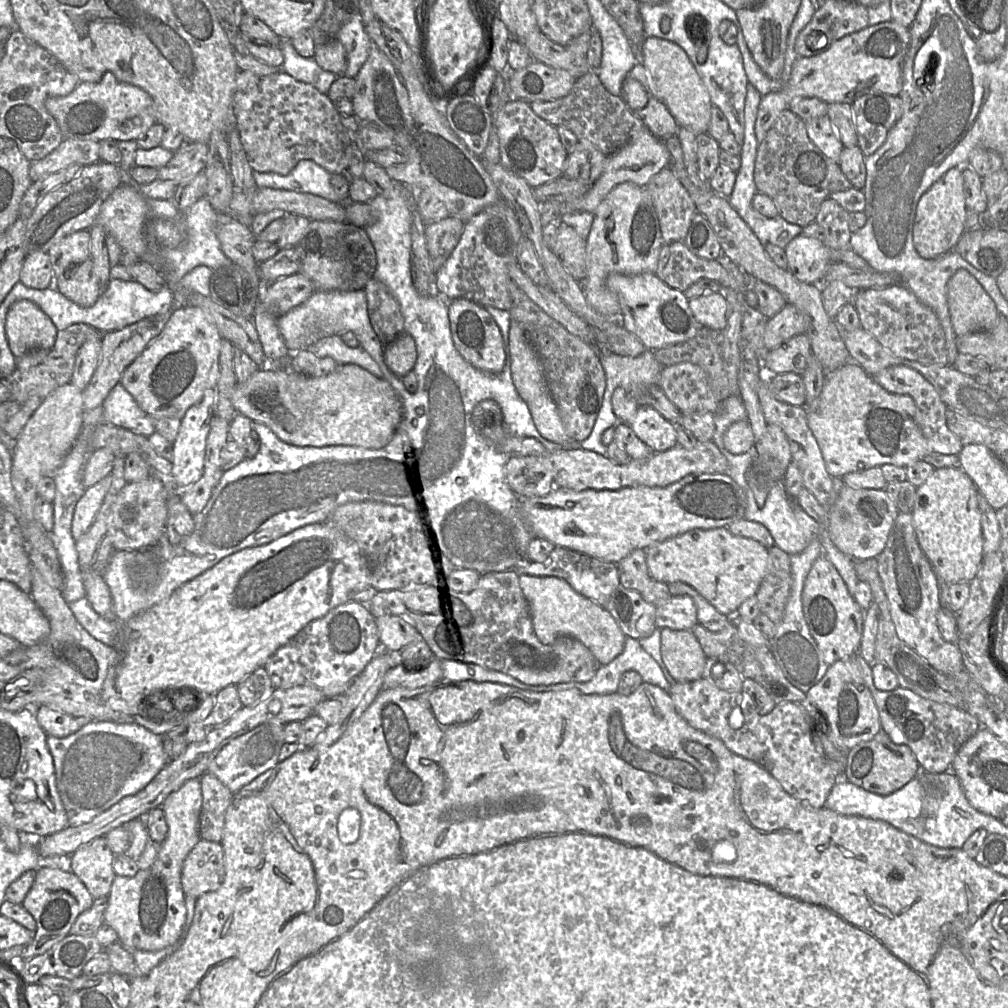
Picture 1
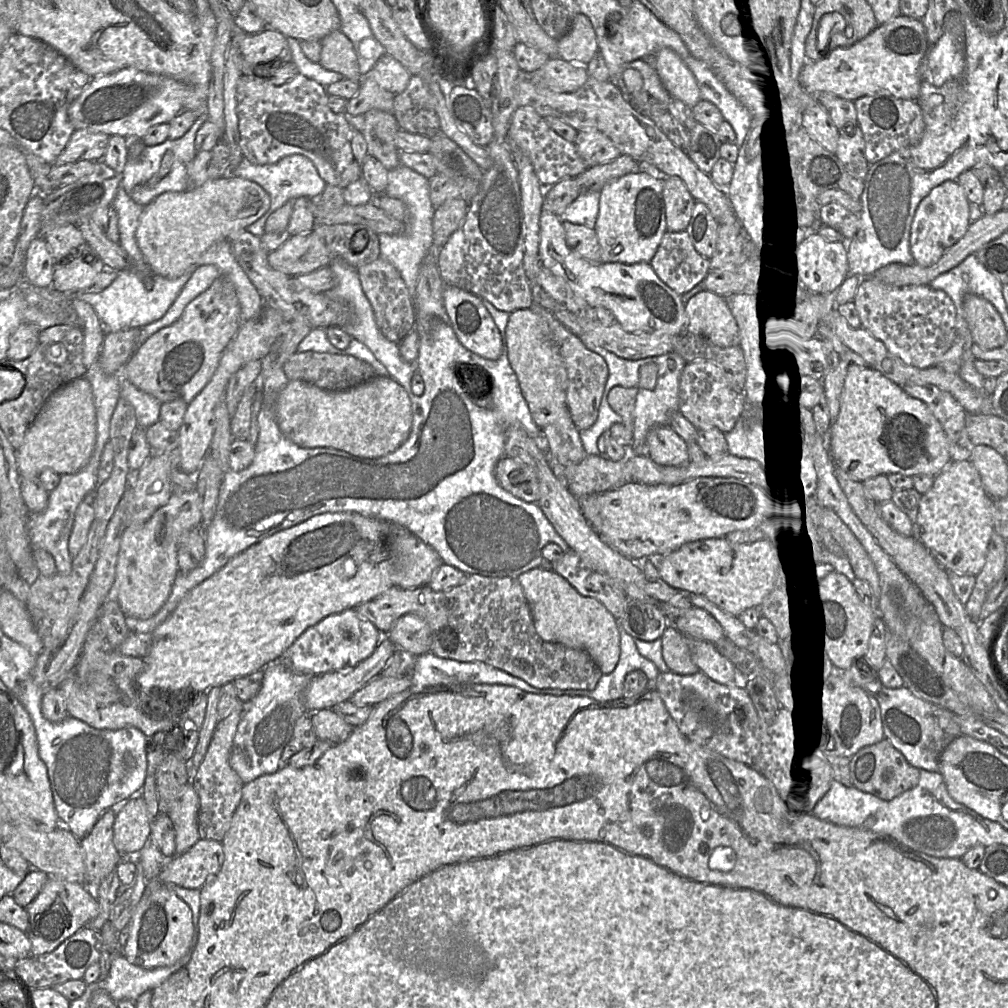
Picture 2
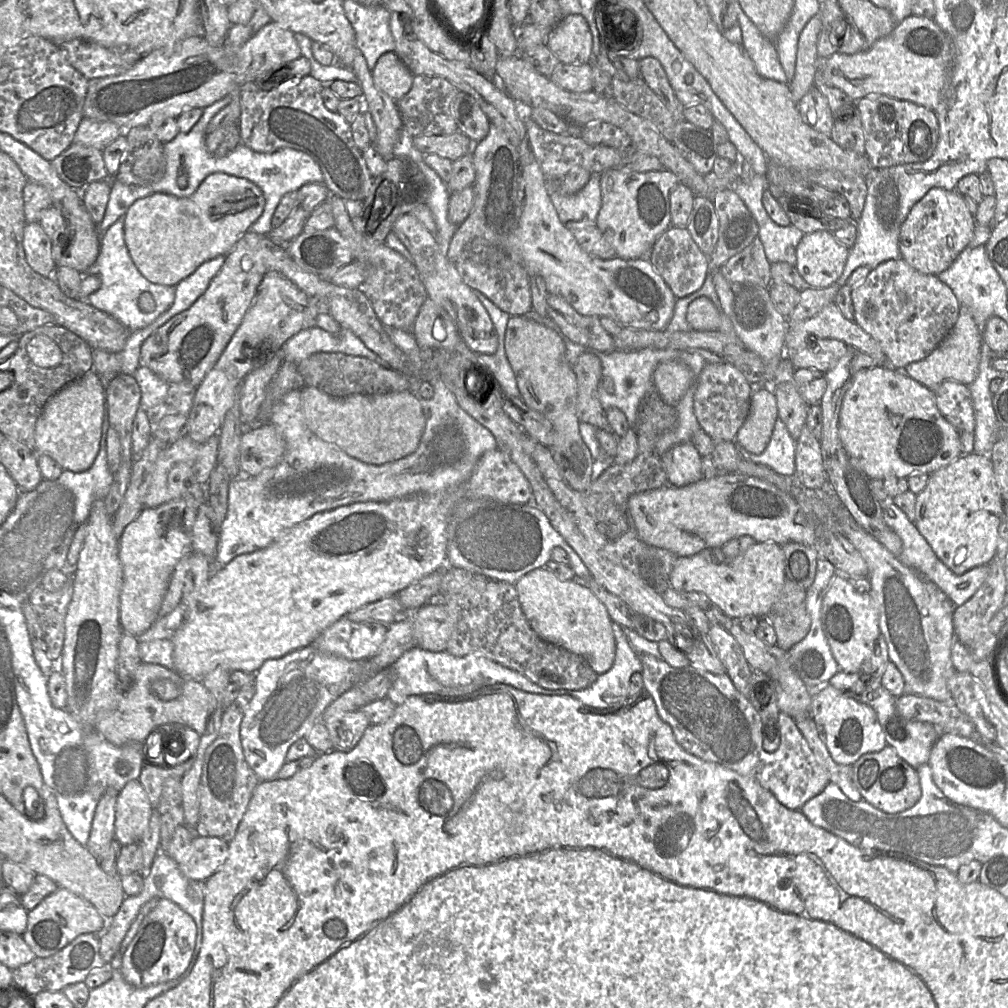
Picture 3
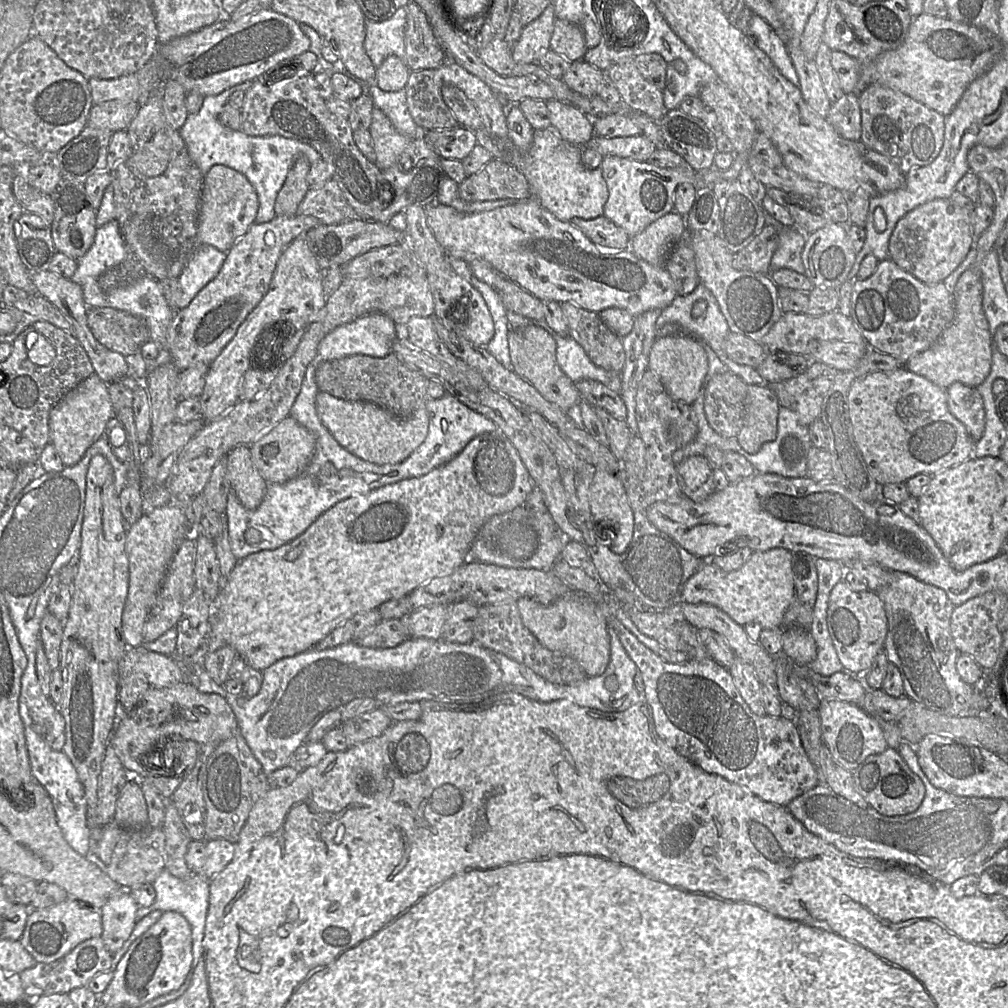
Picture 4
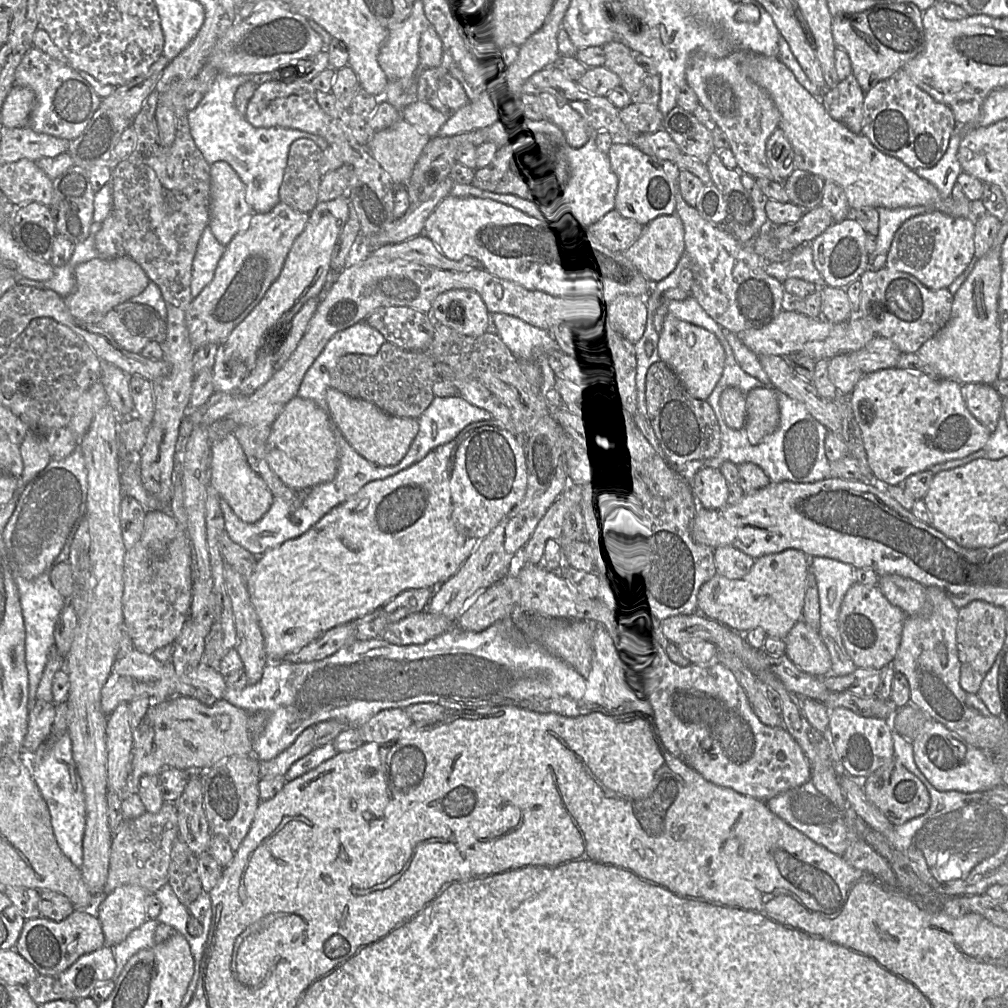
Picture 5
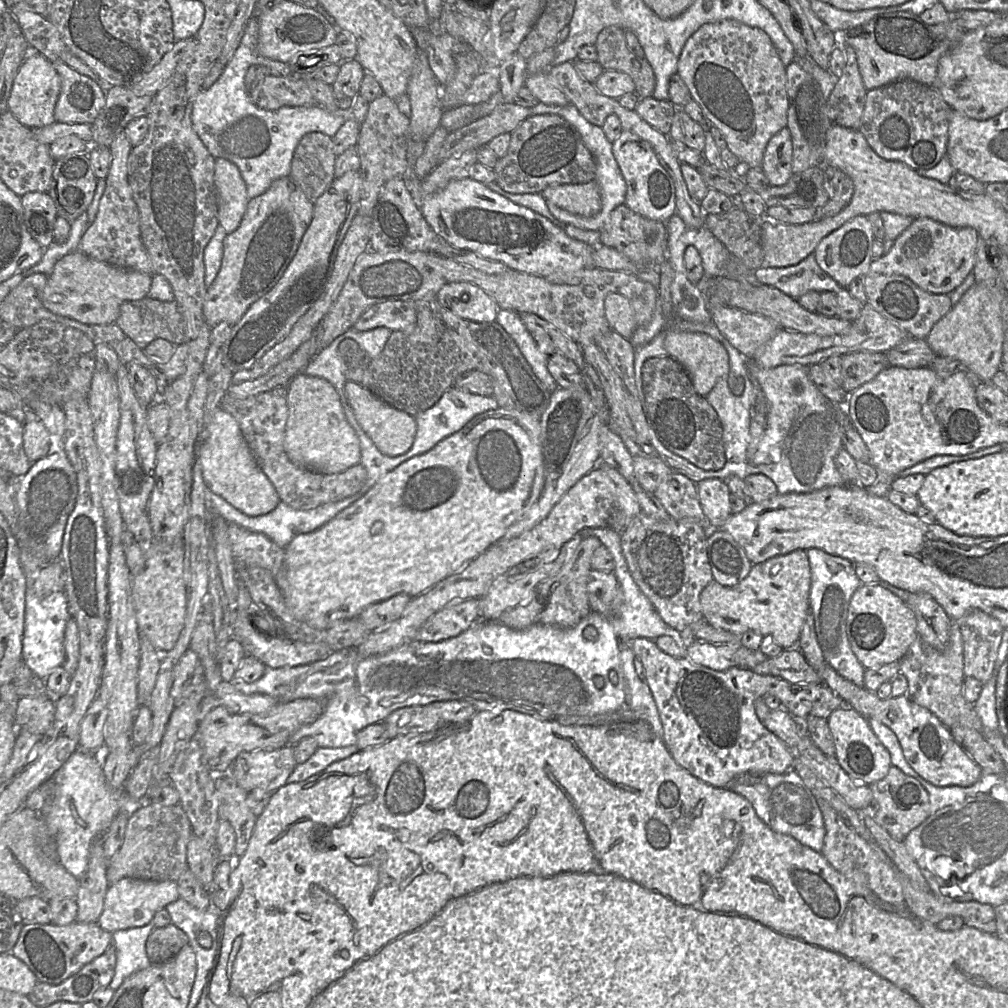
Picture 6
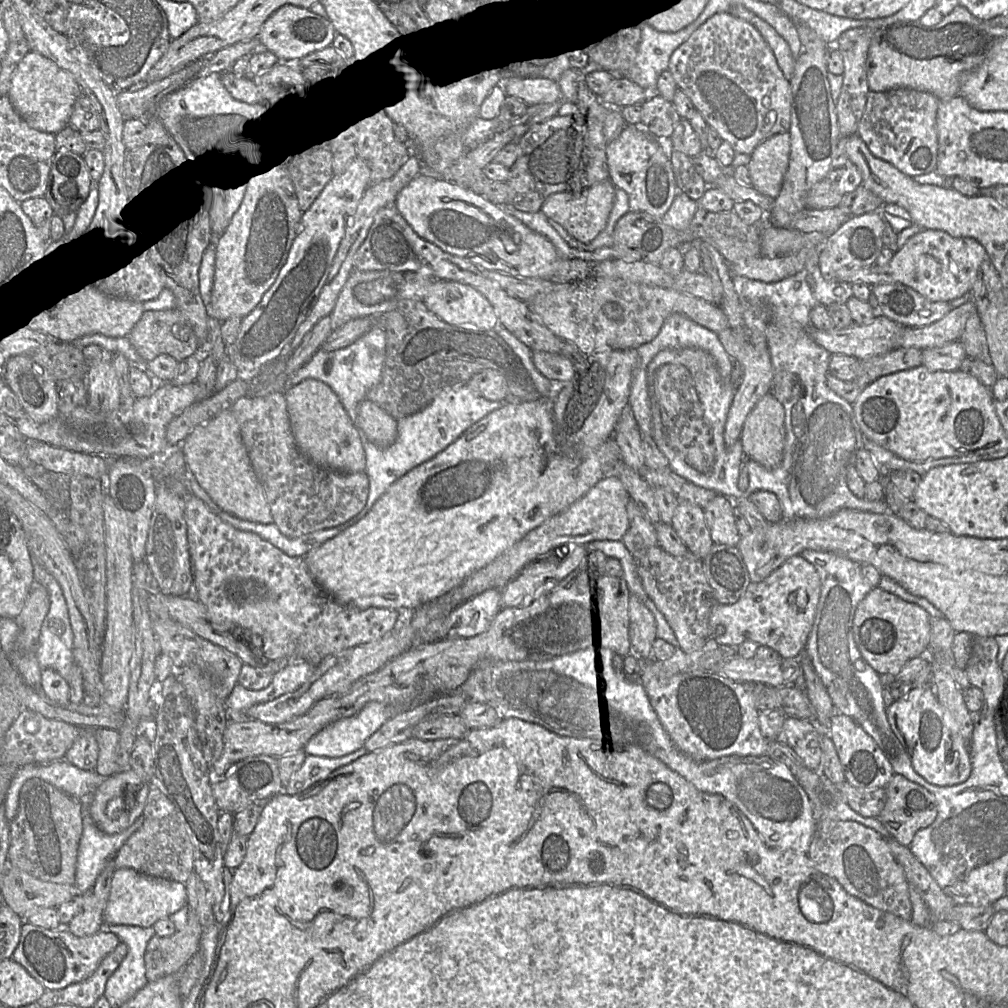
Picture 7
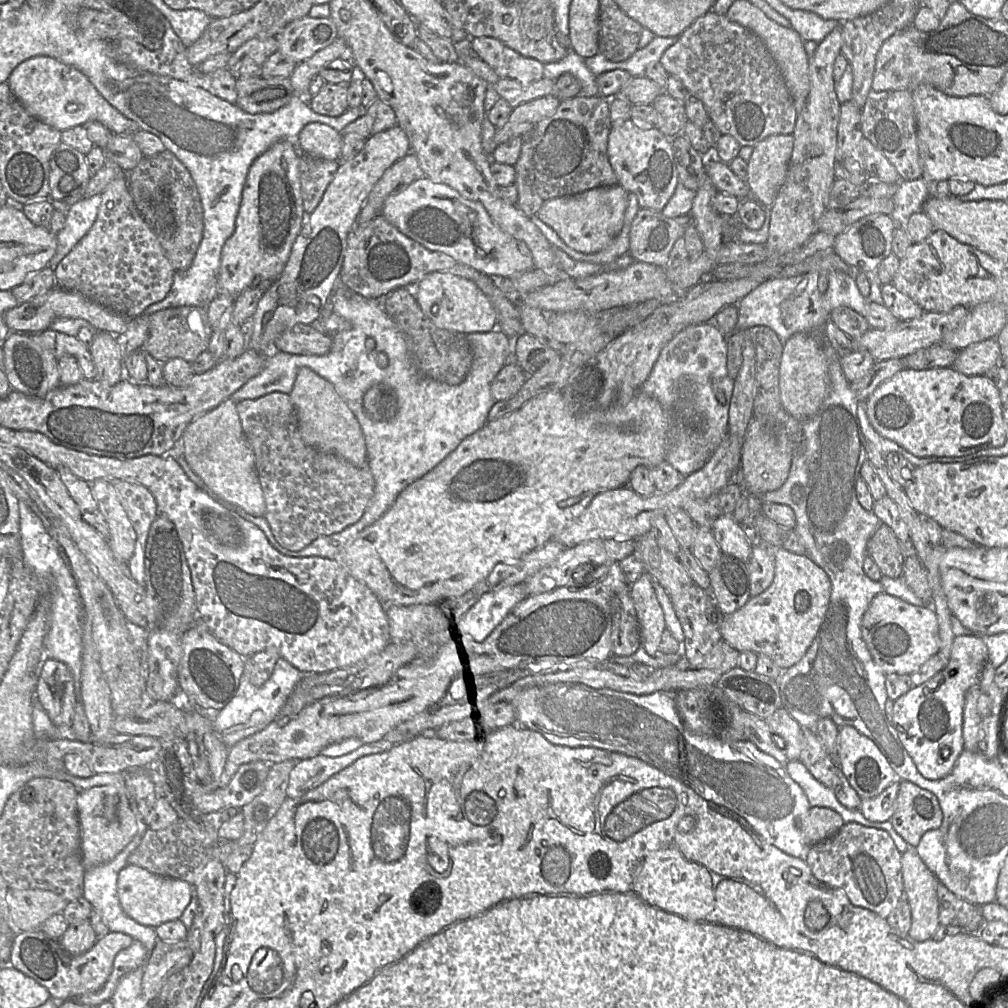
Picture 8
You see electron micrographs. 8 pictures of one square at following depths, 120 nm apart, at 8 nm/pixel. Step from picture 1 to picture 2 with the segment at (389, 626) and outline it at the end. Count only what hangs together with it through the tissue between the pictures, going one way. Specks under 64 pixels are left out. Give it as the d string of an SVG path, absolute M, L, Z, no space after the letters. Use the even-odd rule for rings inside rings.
M415 614L401 616L391 630L383 634L397 649L415 656L430 652L432 637L428 624Z

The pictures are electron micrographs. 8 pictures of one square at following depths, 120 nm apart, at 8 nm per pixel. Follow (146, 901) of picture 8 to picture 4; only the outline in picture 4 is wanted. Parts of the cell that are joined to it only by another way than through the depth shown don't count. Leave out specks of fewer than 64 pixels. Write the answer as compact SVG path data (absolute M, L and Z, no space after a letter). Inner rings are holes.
M119 888L99 910L103 927L101 939L111 954L117 952L132 933L137 909L129 890Z

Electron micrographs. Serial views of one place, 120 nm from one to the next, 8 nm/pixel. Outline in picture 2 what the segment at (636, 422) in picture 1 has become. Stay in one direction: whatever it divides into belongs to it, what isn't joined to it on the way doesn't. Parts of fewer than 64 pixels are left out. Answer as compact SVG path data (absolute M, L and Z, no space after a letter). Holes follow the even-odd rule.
M668 424L653 427L646 437L647 455L663 466L682 466L690 462L687 443Z

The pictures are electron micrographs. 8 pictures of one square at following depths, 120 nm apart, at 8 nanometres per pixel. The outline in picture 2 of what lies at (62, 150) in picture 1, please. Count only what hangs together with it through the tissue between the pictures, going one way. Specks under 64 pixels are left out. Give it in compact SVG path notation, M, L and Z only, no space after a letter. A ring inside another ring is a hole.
M75 129L64 150L52 164L63 165L80 160L102 160L108 147L110 136L105 133L93 133Z

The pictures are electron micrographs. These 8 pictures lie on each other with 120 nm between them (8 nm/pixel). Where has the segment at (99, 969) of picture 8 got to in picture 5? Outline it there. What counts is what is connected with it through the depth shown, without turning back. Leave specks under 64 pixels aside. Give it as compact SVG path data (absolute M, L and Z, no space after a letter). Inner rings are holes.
M75 909L66 919L55 922L45 917L25 921L14 949L39 975L56 976L68 969L82 955L105 946L101 923L91 910Z

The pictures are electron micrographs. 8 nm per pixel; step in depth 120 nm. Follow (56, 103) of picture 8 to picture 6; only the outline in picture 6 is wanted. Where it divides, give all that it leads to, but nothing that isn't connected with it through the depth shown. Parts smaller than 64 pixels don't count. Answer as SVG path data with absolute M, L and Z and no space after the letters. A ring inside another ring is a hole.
M28 53L22 62L8 98L8 110L24 126L37 129L55 122L54 109L59 97L61 79L52 64L38 53Z

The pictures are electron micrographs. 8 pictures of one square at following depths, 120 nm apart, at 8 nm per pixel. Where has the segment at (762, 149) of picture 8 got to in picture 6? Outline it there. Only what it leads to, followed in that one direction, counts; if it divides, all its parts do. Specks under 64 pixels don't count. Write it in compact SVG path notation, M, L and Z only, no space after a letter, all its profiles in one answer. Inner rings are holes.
M787 127L776 133L767 143L761 170L769 186L783 186L792 176L792 141Z

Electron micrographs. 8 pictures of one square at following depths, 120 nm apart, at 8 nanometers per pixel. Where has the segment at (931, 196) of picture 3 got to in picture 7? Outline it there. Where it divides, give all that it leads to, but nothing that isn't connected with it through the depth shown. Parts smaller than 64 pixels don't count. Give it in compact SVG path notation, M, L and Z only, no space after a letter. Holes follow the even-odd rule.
M922 229L894 253L887 265L881 267L874 263L864 268L843 268L837 276L840 281L850 284L900 283L929 301L949 303L972 291L980 266L988 257L985 248L973 238L955 238L942 230Z

